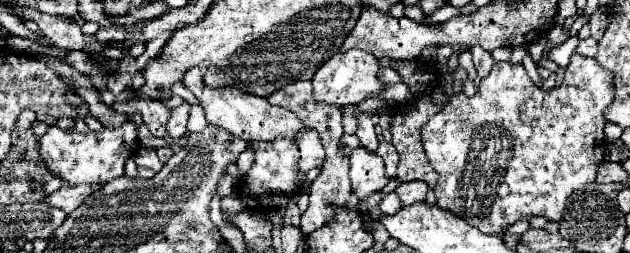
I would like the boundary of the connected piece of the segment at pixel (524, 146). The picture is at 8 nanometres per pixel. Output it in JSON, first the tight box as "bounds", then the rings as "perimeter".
{"bounds":[421,55,613,235],"perimeter":[[[571,55],[571,63],[565,71],[565,79],[567,79],[567,83],[563,83],[561,87],[543,91],[527,77],[523,65],[511,65],[511,63],[503,61],[503,63],[497,63],[495,69],[481,81],[481,87],[473,97],[467,97],[465,93],[453,95],[449,99],[449,103],[443,107],[443,111],[429,117],[429,121],[421,129],[421,141],[423,141],[423,149],[427,153],[429,165],[439,173],[439,181],[437,181],[437,187],[435,187],[435,197],[437,197],[439,207],[443,211],[451,211],[453,215],[465,219],[469,225],[473,225],[473,227],[481,229],[483,233],[489,233],[489,235],[499,235],[509,225],[517,223],[519,219],[527,219],[527,217],[533,217],[533,215],[543,215],[547,221],[559,221],[561,219],[567,197],[577,187],[595,181],[595,171],[597,171],[599,163],[603,161],[605,147],[607,147],[605,133],[603,133],[603,127],[605,127],[603,109],[613,101],[613,83],[611,83],[613,79],[611,79],[609,71],[605,71],[605,67],[601,67],[595,59],[581,57],[581,55]]]}

